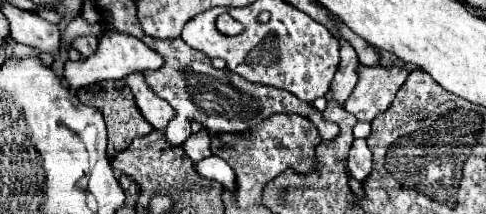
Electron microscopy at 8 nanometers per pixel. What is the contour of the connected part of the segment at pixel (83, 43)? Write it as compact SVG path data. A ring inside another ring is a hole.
M84 35L84 37L76 37L74 41L72 41L72 47L76 49L76 51L80 51L80 55L82 57L90 57L92 53L94 53L94 47L96 47L98 43L96 43L96 39L94 37L90 37L90 35Z

